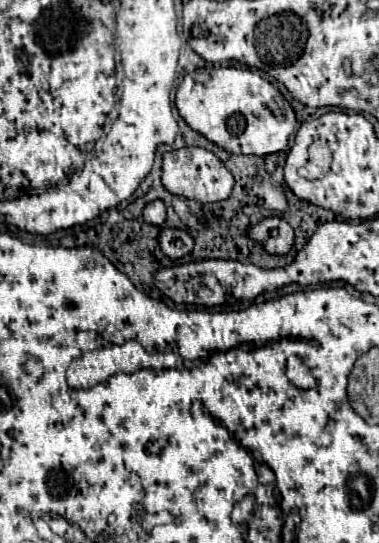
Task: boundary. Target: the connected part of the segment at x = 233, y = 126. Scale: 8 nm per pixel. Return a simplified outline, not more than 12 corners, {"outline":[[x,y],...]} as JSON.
{"outline":[[202,67],[180,117],[228,153],[286,151],[294,109],[250,69]]}

